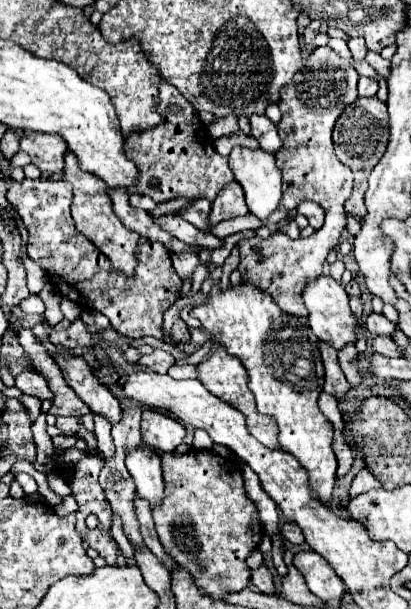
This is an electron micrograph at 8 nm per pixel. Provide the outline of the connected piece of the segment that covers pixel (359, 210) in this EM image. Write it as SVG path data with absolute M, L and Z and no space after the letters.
M358 97L352 105L344 109L344 113L338 117L334 125L334 151L340 163L352 169L354 173L354 191L350 199L346 201L346 213L354 215L358 223L364 221L364 193L368 189L368 175L372 167L380 161L380 155L384 155L388 145L388 113L386 103L382 103L378 97Z

